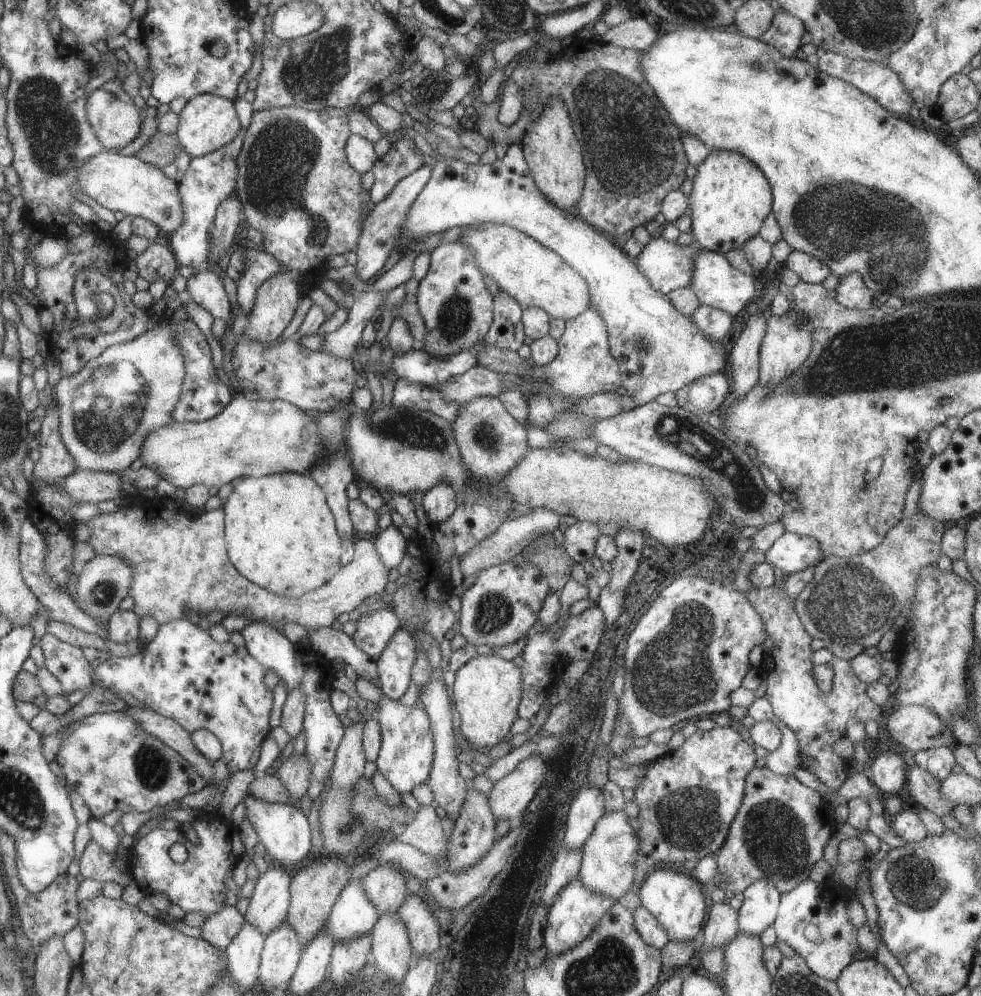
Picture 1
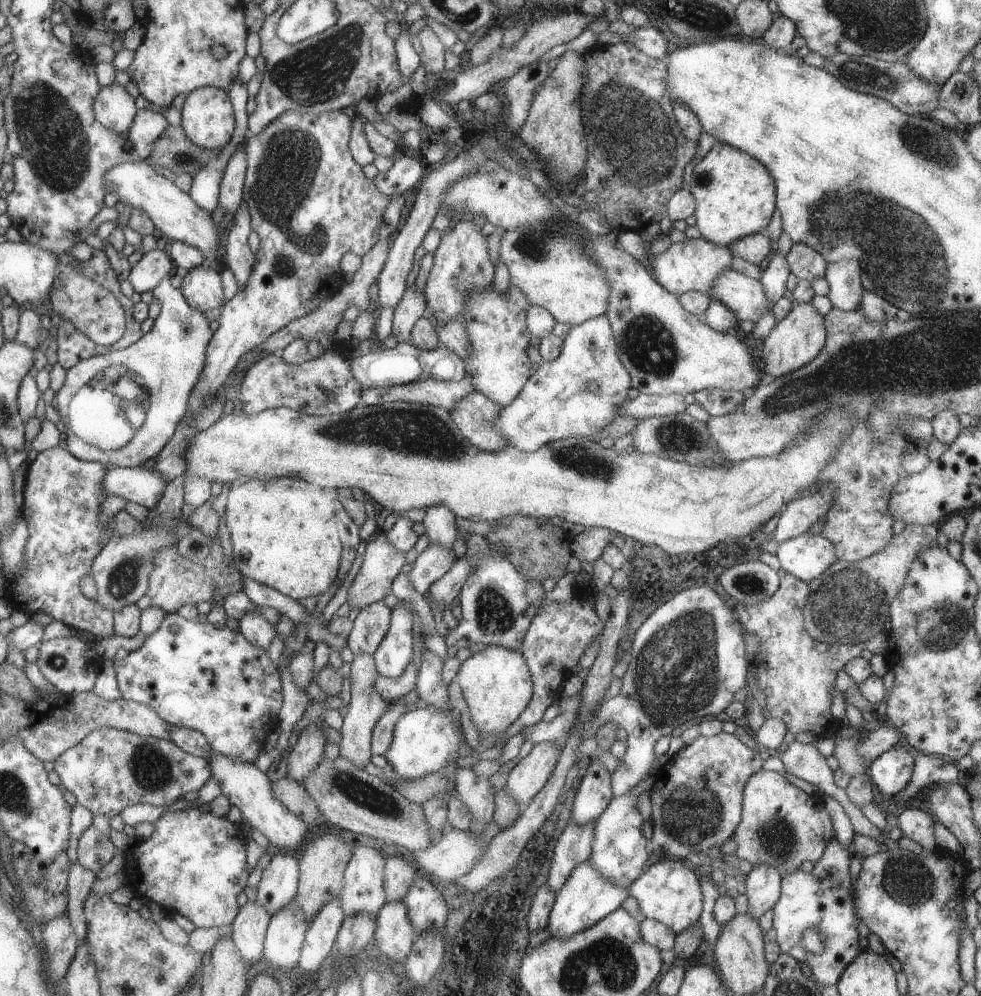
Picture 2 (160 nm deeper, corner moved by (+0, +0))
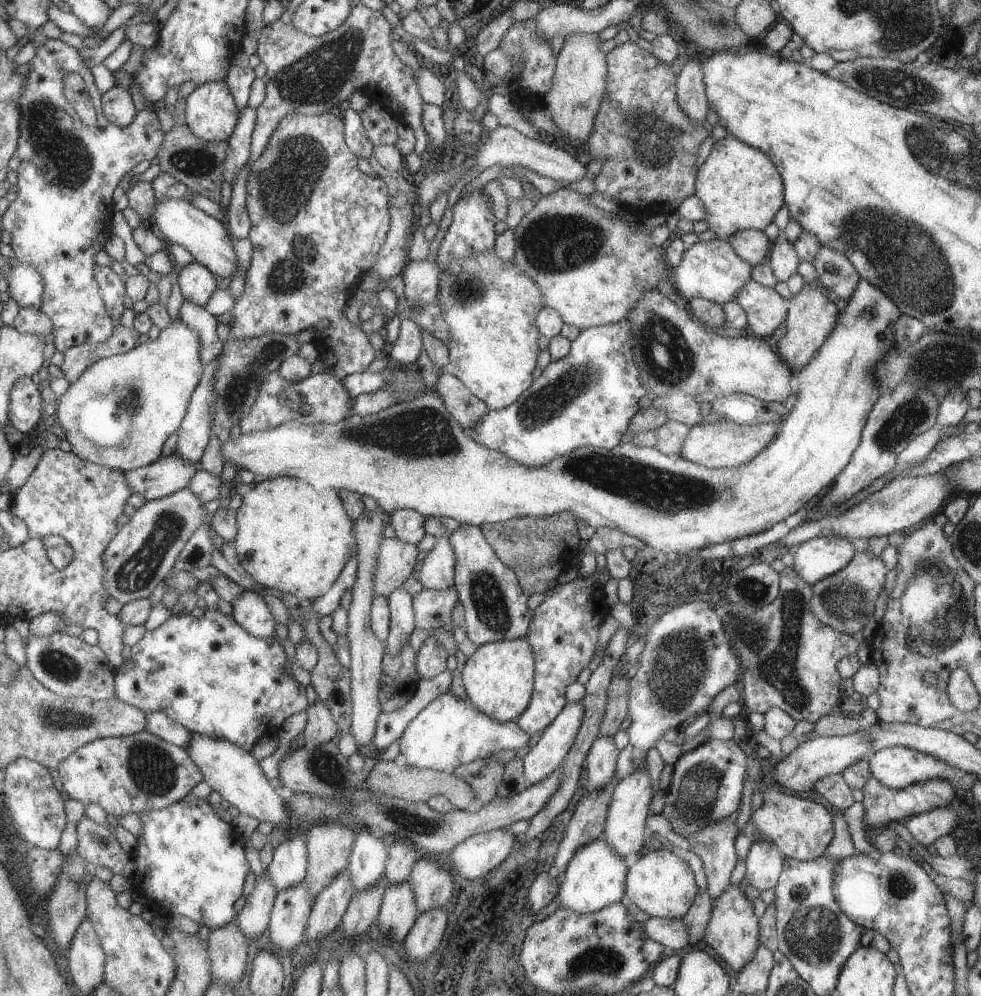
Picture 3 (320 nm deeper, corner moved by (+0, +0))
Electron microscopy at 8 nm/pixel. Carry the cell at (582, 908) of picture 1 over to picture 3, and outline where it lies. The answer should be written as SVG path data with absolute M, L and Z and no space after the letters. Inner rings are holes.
M601 833L593 840L578 846L564 868L564 880L558 889L558 907L578 913L599 910L608 904L620 901L624 894L624 882L628 861L618 855Z

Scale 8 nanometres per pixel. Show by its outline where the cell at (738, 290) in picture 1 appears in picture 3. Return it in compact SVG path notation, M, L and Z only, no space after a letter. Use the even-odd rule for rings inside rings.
M747 281L738 290L734 300L745 311L747 333L757 337L769 336L786 320L788 300L773 288L764 287L755 281Z

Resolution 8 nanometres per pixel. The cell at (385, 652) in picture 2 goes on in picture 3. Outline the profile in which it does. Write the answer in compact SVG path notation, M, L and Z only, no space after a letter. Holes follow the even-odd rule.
M399 587L393 589L386 596L386 603L390 614L390 623L389 632L383 644L385 653L392 655L399 652L414 631L412 596L403 587Z

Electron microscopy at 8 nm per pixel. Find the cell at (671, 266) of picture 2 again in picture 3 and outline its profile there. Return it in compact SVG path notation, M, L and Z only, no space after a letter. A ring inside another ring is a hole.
M716 238L712 241L703 241L686 248L680 264L670 268L669 282L681 298L705 299L712 303L725 304L734 300L738 290L752 280L752 269L755 265L743 260L725 238Z

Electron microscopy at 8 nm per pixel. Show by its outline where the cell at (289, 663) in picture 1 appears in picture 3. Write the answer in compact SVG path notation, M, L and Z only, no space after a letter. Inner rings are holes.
M242 589L242 593L230 602L234 621L257 638L274 634L275 621L266 607L262 594L257 589Z

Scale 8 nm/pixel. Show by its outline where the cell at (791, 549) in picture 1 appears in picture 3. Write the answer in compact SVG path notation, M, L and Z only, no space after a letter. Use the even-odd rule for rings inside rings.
M819 537L818 539L811 539L804 543L793 545L788 551L794 560L793 568L795 572L807 584L813 585L818 580L835 574L841 570L847 563L855 556L855 549L849 543L849 540L843 537Z

